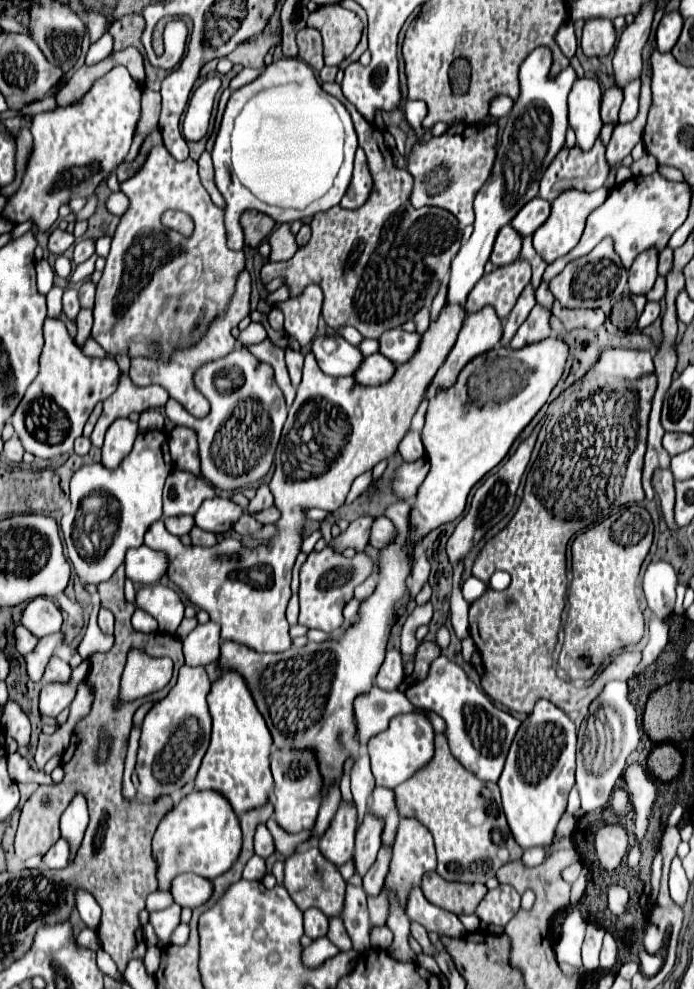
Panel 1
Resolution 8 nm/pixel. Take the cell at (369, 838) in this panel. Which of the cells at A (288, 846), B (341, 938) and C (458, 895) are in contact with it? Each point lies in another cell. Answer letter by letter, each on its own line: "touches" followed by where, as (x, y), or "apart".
A: apart
B: apart
C: apart

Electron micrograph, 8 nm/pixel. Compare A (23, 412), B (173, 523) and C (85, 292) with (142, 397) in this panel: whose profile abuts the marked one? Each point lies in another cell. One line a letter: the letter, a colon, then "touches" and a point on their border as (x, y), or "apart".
A: touches (115, 389)
B: apart
C: apart

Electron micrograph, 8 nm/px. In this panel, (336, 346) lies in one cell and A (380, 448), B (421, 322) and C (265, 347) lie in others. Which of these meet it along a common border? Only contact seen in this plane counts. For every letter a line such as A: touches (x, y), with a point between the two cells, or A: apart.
A: touches (323, 371)
B: apart
C: apart

